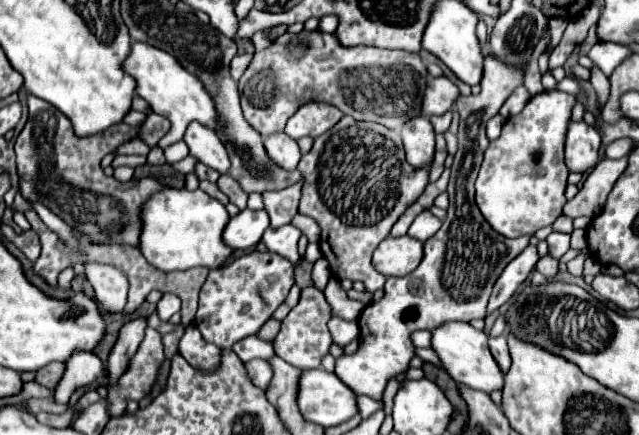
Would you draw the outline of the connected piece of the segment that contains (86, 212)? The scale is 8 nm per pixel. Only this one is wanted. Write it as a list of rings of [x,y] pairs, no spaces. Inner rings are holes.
[[[28,95],[30,117],[16,137],[16,163],[20,175],[20,193],[30,203],[46,205],[54,215],[74,227],[82,239],[96,245],[134,245],[140,247],[142,205],[164,185],[156,179],[120,183],[106,177],[100,161],[124,141],[136,137],[138,129],[126,123],[114,125],[92,137],[76,137],[64,113],[34,95]]]

